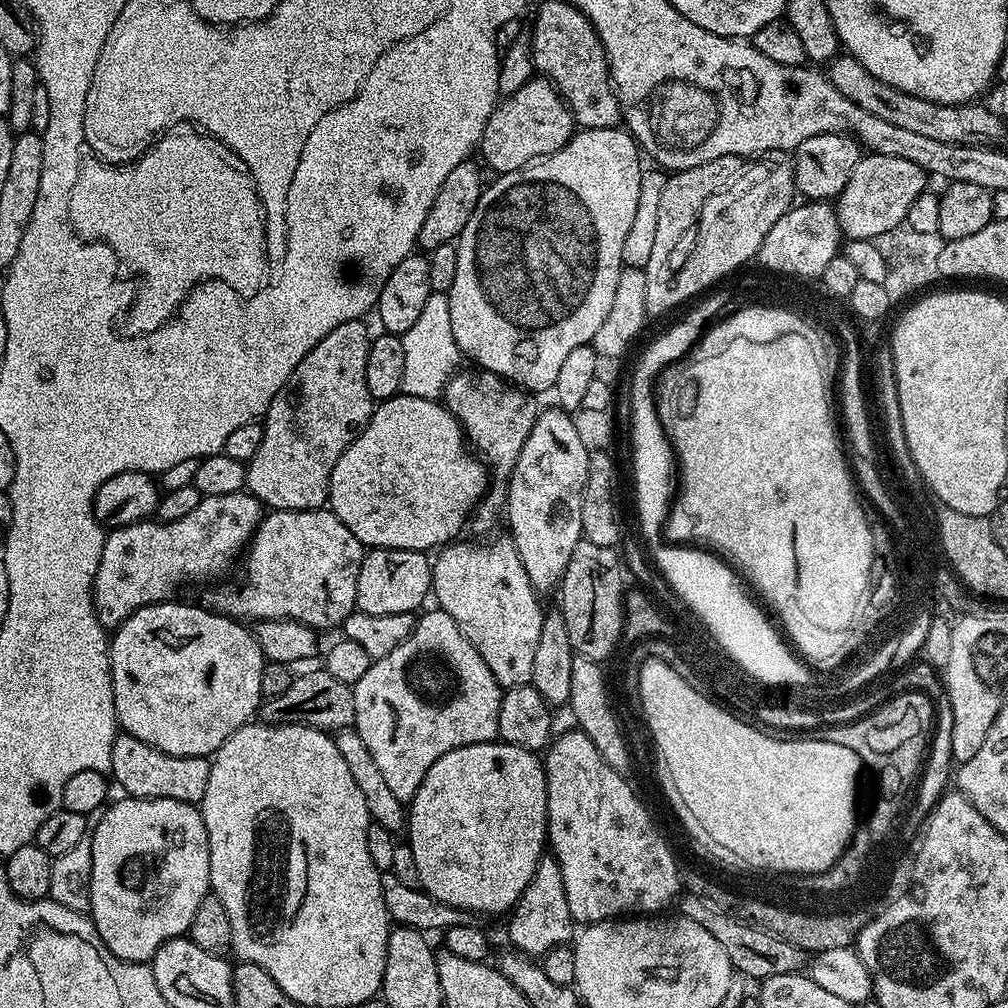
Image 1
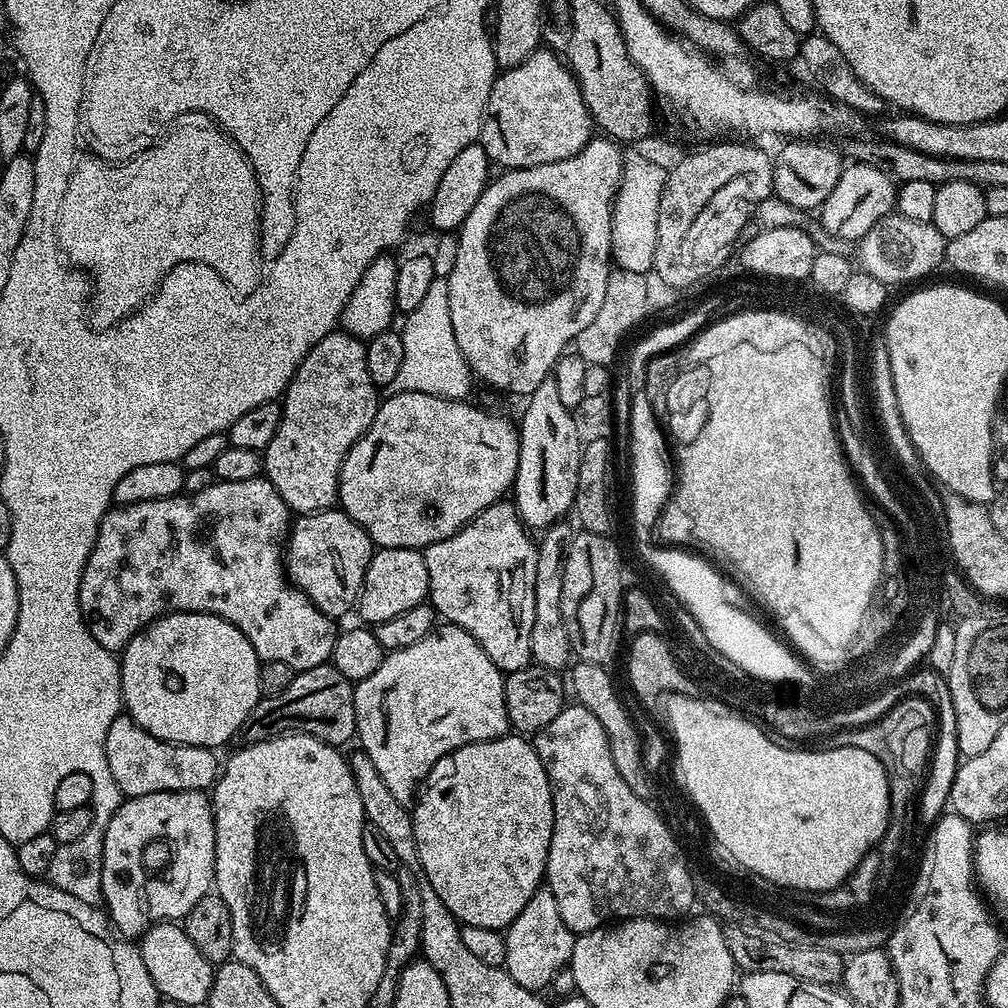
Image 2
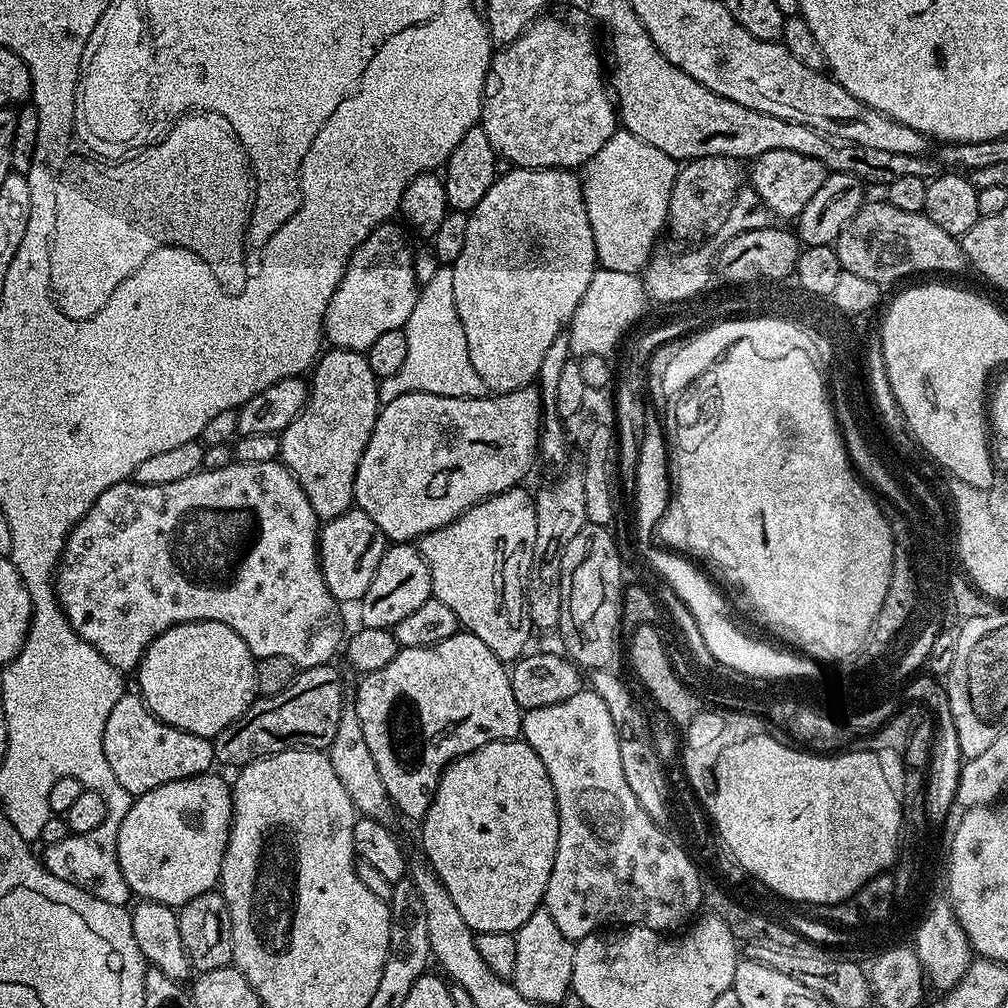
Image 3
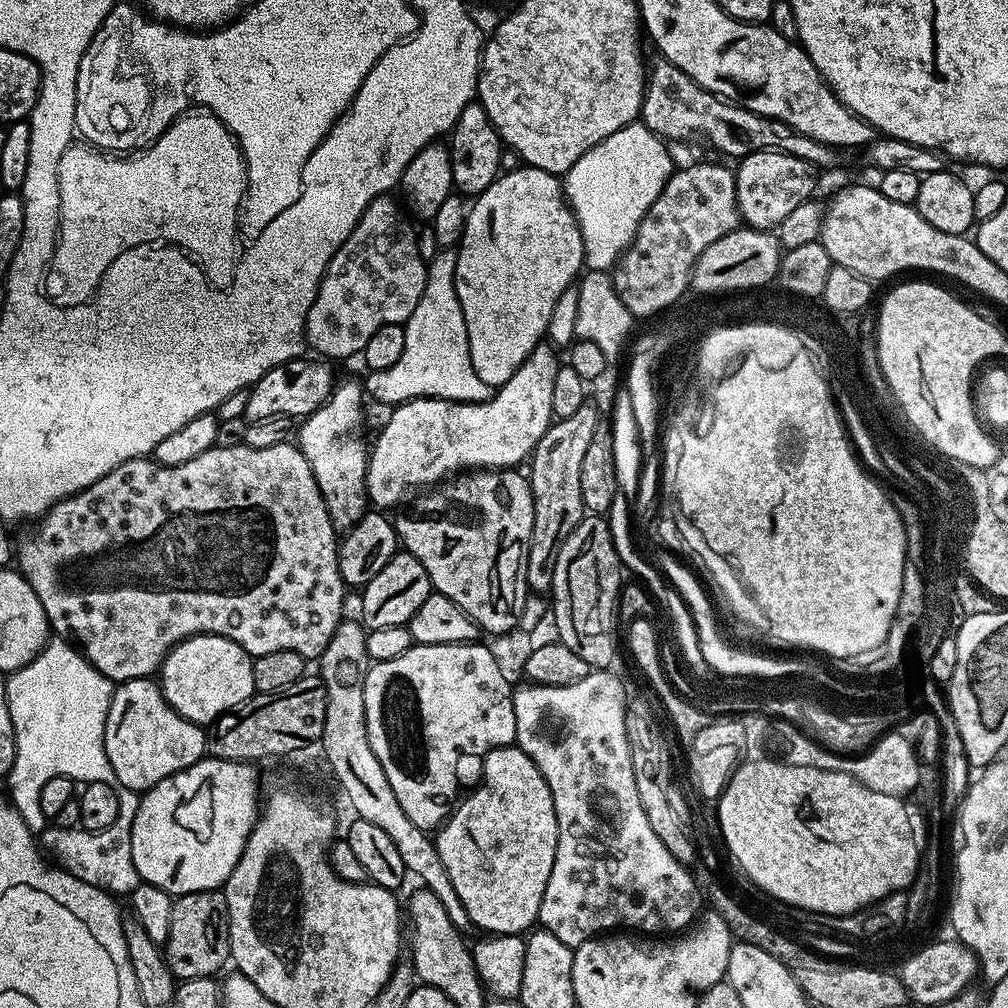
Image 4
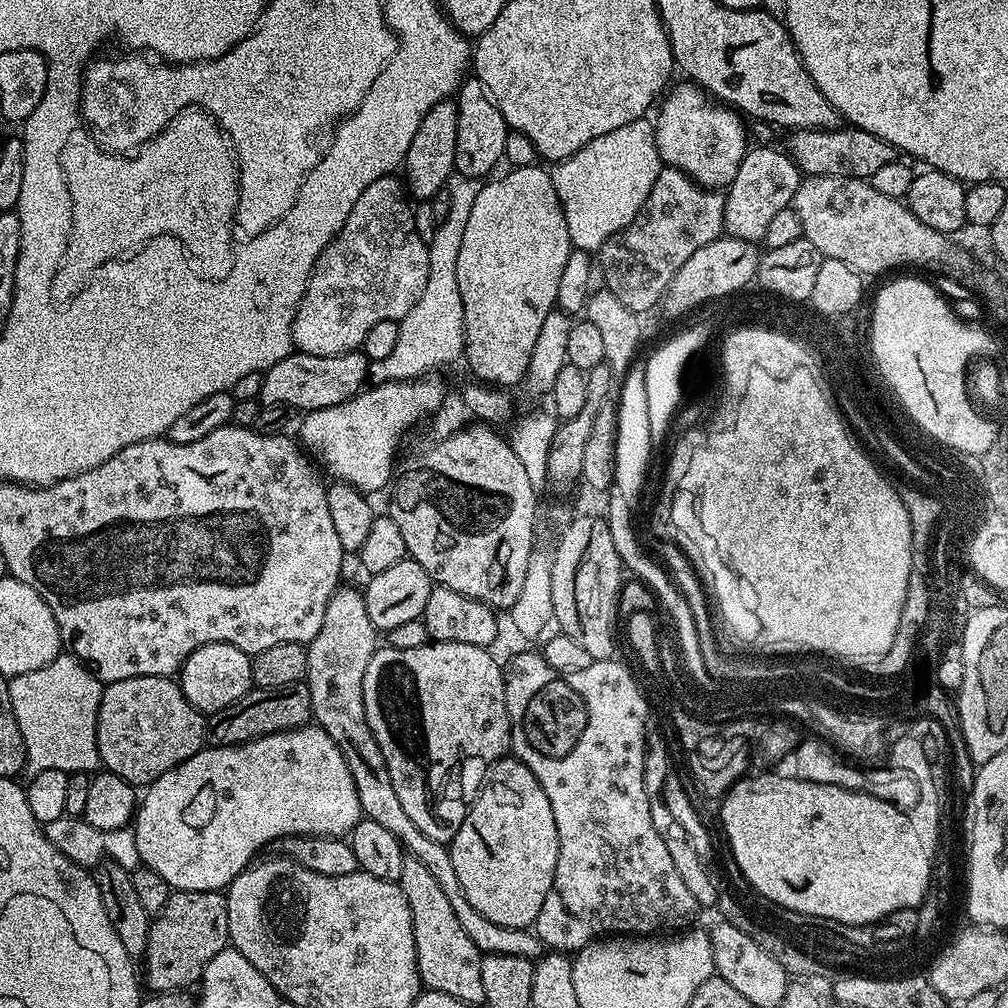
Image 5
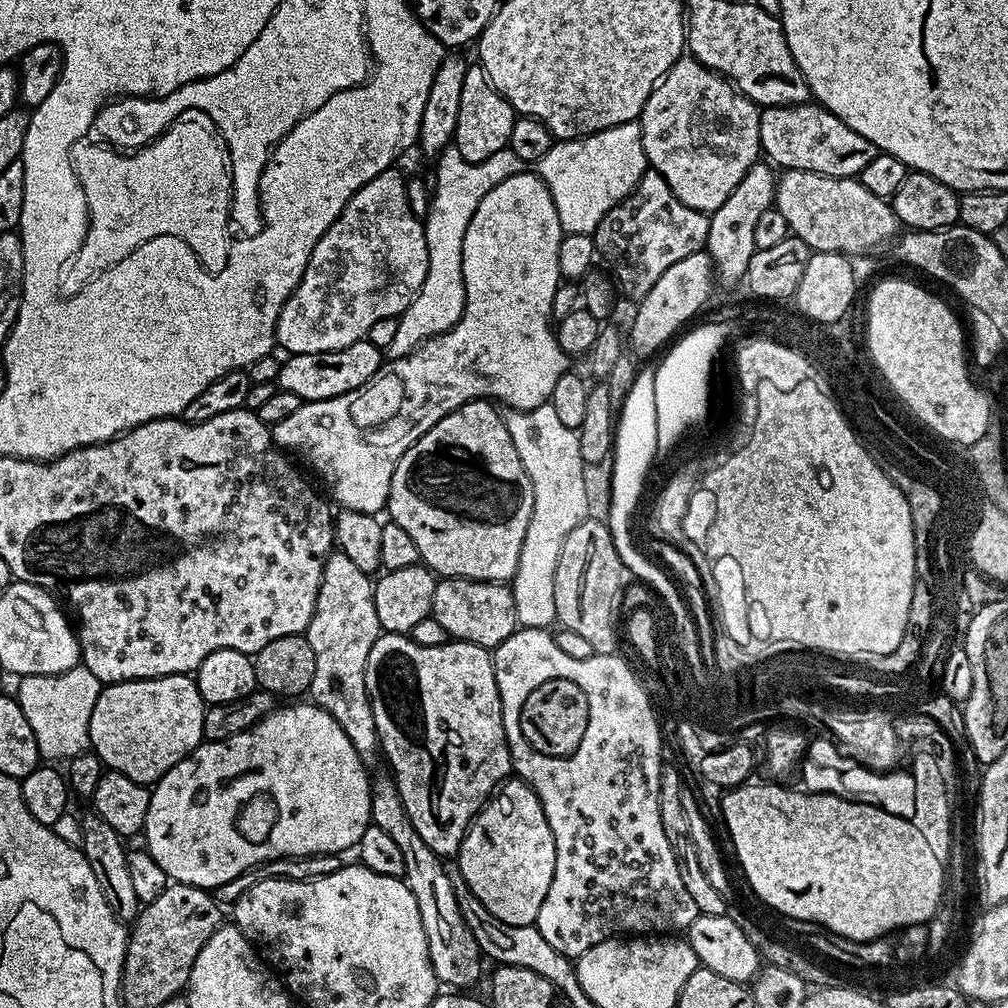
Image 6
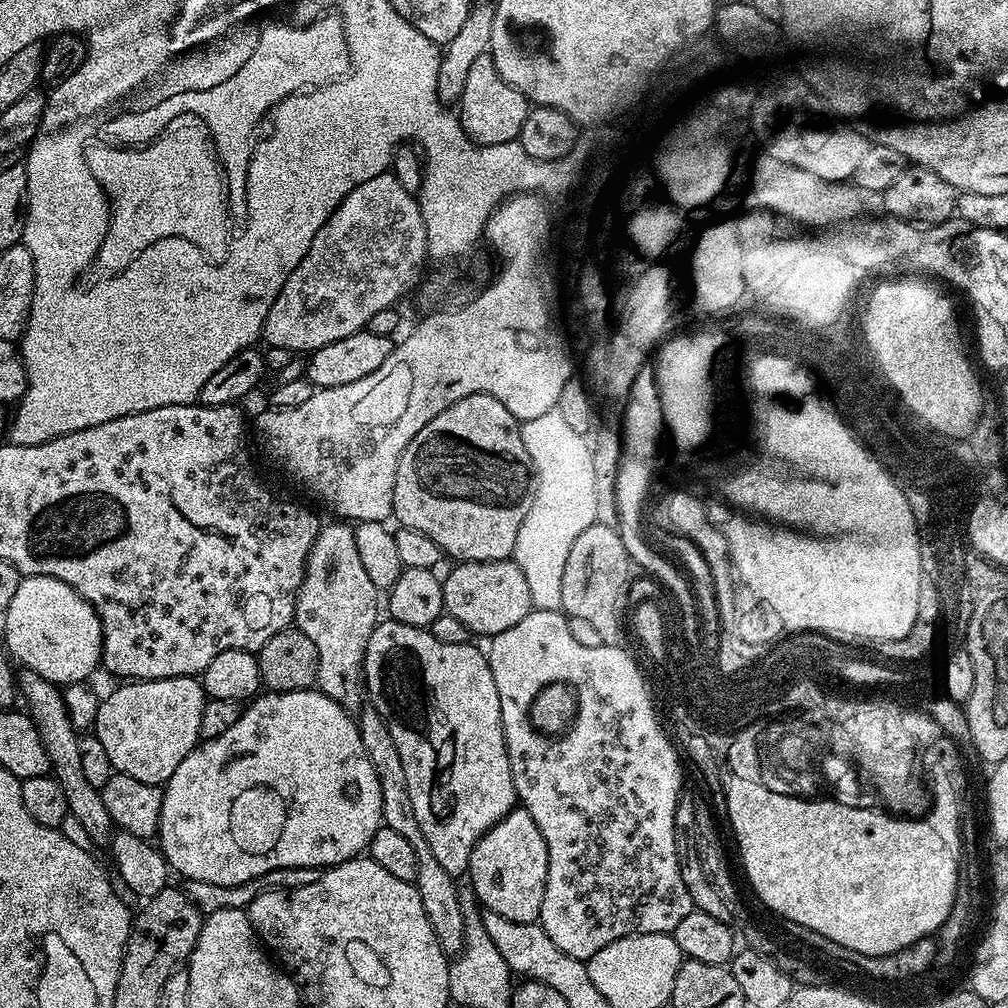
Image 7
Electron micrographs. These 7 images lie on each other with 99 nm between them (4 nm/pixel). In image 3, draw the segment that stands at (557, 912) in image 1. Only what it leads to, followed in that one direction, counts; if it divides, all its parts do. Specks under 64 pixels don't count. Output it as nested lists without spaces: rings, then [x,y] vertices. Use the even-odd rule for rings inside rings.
[[[541,906],[536,909],[526,922],[514,933],[516,945],[514,946],[514,970],[510,982],[530,1002],[542,1002],[546,1006],[560,1006],[572,987],[574,974],[574,954],[576,946],[573,941],[558,930],[554,918],[550,918],[548,909]]]

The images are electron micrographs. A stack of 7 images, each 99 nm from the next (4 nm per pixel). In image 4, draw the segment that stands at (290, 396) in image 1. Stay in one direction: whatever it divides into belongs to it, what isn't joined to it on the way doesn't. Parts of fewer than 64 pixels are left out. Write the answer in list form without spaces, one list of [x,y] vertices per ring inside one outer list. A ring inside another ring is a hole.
[[[341,379],[328,401],[309,416],[303,417],[301,423],[304,425],[300,428],[299,450],[306,462],[310,462],[310,470],[314,470],[330,522],[337,530],[352,528],[370,508],[366,486],[370,448],[360,436],[360,427],[364,424],[364,402],[366,395],[360,380]]]

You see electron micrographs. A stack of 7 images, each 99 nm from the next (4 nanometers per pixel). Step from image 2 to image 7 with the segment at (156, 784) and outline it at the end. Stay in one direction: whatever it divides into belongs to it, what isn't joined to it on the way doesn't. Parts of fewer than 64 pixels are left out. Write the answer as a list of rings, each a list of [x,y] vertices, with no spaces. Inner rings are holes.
[[[175,676],[121,684],[124,685],[114,689],[105,700],[103,697],[97,703],[94,734],[98,742],[102,742],[116,772],[130,774],[130,778],[138,778],[138,782],[167,785],[170,777],[176,775],[182,758],[193,752],[201,741],[202,706],[206,699],[203,683],[194,676]]]

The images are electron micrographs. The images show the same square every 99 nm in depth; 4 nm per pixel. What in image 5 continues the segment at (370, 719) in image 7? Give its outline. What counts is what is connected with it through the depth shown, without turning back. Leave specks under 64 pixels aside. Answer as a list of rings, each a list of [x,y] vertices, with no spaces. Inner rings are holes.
[[[408,856],[402,862],[402,874],[398,881],[402,894],[410,906],[410,918],[414,922],[414,950],[421,985],[427,991],[450,994],[469,1006],[484,1004],[482,994],[482,953],[454,914],[454,906],[446,899],[446,893],[438,887],[434,874],[418,862],[418,858]]]

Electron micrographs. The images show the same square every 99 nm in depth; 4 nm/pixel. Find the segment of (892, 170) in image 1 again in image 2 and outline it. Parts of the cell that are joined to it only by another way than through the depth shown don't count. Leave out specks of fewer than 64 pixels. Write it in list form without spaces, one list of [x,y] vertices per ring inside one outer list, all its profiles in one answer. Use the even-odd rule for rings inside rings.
[[[849,163],[842,170],[842,178],[838,178],[838,186],[830,190],[830,198],[818,209],[820,225],[831,238],[859,242],[880,219],[895,209],[897,187],[897,182],[882,170],[872,165]]]

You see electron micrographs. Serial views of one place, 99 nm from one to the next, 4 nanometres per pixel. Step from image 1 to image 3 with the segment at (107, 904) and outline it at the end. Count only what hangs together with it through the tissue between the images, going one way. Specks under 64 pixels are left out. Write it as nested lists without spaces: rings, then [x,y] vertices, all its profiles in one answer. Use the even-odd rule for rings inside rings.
[[[216,775],[166,782],[166,786],[158,786],[133,799],[130,810],[126,810],[126,818],[122,818],[122,830],[118,830],[118,866],[133,897],[179,909],[180,905],[198,898],[198,894],[217,887],[232,829],[232,789],[229,781]]]

